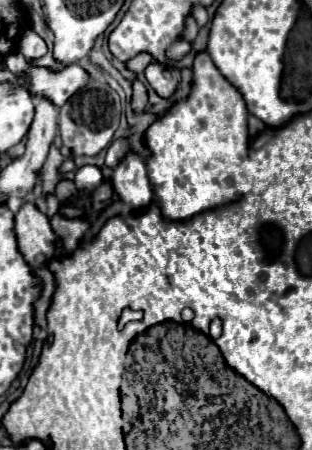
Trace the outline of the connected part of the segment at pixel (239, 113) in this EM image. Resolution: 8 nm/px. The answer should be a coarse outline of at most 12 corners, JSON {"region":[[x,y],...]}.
{"region":[[207,53],[147,129],[153,197],[181,221],[237,201],[247,107]]}

